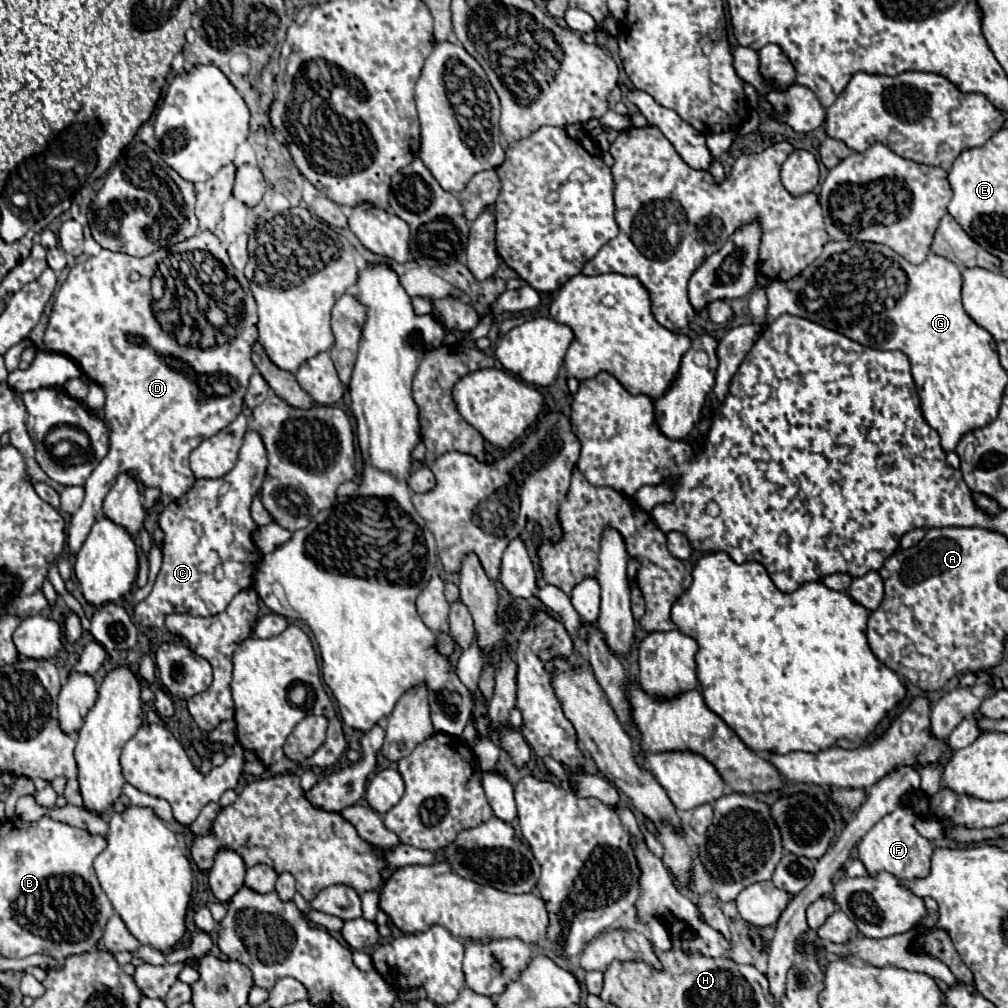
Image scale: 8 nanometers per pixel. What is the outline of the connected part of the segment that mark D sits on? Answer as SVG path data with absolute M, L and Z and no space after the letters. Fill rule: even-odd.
M102 250L98 256L88 258L86 262L76 264L70 272L66 282L54 296L50 320L44 332L44 348L50 352L64 354L80 364L80 370L98 386L104 388L106 406L104 406L104 420L110 428L110 452L108 456L94 468L90 478L86 480L86 496L80 510L72 516L68 526L68 550L76 554L84 544L84 538L90 534L94 522L102 516L102 502L120 472L136 472L140 482L148 488L158 488L160 498L152 506L154 514L160 514L170 502L178 500L186 494L194 484L194 472L190 470L188 456L190 452L212 434L218 434L224 426L228 426L244 408L244 394L248 388L250 376L256 372L252 364L252 346L258 342L257 304L252 294L247 292L242 300L243 319L236 328L237 333L230 343L216 345L206 349L196 346L178 344L170 332L162 330L160 322L152 310L152 292L150 280L158 270L158 262L166 258L166 250L158 250L156 254L144 258L132 258L122 252ZM210 378L224 380L230 388L228 394L206 394L198 382L210 382Z

